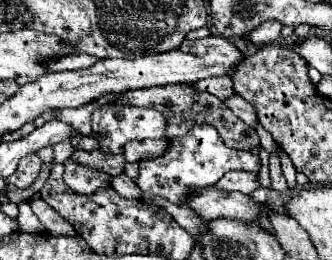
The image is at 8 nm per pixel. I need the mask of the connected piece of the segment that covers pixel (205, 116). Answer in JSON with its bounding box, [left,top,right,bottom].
[116,85,258,151]

